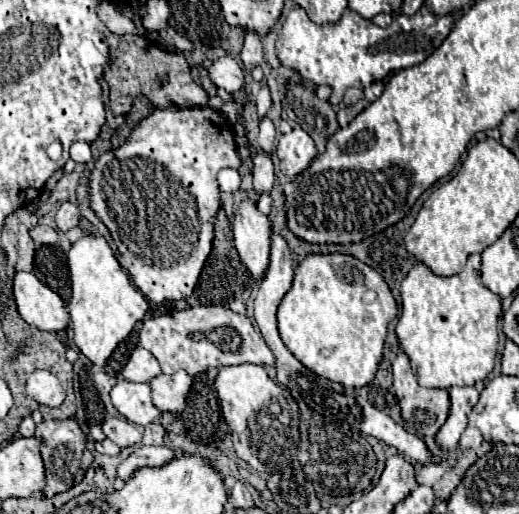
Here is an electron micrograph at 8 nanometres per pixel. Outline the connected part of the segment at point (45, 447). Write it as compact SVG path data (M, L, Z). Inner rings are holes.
M74 418L68 420L42 420L36 426L36 438L42 442L42 460L46 468L46 486L42 490L44 498L52 498L70 490L84 480L86 470L92 466L94 456L86 450L86 440Z

